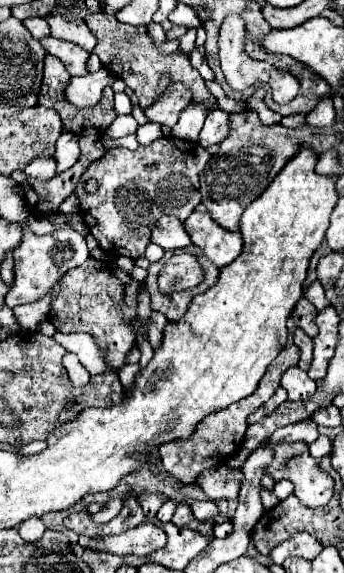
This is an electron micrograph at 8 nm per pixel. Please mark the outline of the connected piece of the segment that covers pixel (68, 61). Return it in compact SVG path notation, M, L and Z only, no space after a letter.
M46 37L40 43L46 49L46 53L58 57L64 63L64 67L66 67L66 71L70 75L86 75L88 73L88 57L90 57L90 53L86 53L80 45L66 43L66 41L54 39L54 37Z

